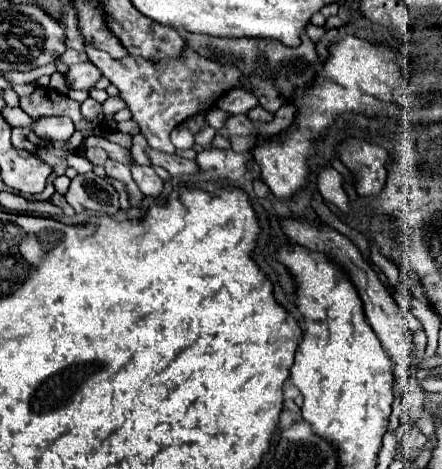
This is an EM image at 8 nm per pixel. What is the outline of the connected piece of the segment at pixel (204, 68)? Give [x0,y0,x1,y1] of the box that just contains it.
[84,44,240,154]

